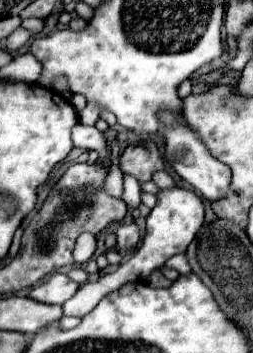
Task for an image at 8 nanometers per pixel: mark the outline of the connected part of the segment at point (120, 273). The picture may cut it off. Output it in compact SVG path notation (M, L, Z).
M171 187L171 189L161 189L157 193L157 205L151 209L151 213L147 215L147 229L145 229L145 237L141 241L141 249L137 247L135 253L121 263L115 271L99 277L97 281L87 281L77 293L75 297L71 297L65 305L63 305L63 315L77 315L83 317L89 311L95 309L97 301L101 297L105 297L107 293L119 289L123 283L127 281L141 281L147 279L155 269L161 269L165 265L165 261L177 253L185 253L189 243L193 241L195 233L199 231L199 227L203 225L203 201L197 193L193 193L191 189L183 189L183 187Z

